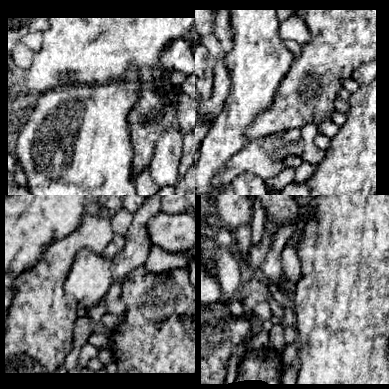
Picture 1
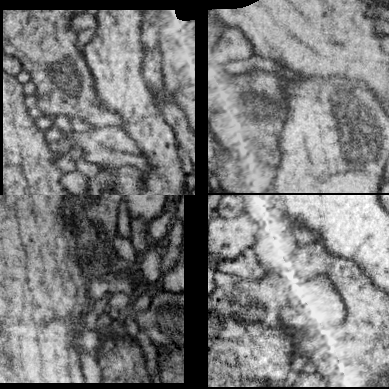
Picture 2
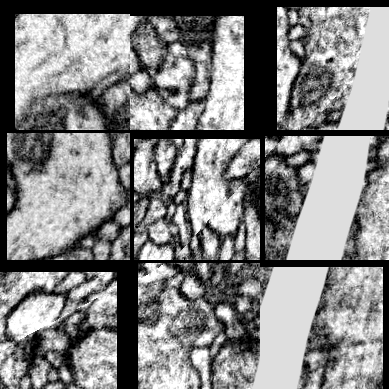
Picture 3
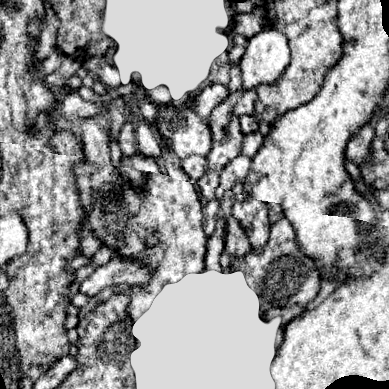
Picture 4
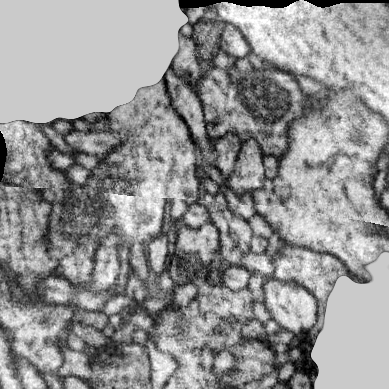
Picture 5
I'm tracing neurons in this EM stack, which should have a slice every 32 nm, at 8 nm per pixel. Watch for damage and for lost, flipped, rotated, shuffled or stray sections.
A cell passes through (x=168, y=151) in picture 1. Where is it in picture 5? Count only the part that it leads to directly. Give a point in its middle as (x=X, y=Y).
(x=248, y=172)

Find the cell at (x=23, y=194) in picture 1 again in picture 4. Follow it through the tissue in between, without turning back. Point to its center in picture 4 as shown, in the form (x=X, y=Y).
(x=357, y=148)

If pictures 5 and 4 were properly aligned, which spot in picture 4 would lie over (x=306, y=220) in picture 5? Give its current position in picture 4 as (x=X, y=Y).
(x=299, y=136)

